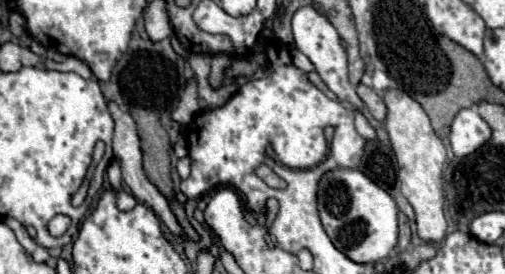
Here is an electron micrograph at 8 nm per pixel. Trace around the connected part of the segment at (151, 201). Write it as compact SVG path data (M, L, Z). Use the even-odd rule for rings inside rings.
M109 102L109 112L115 120L115 134L113 134L113 158L119 160L121 164L121 172L123 172L123 182L131 188L133 196L139 200L139 202L145 202L149 208L153 208L153 212L167 224L167 228L173 232L173 234L181 234L181 226L177 224L165 196L147 180L145 172L143 172L143 160L141 160L141 148L139 148L139 136L137 136L137 128L135 128L135 120L131 118L131 114L123 112L115 102Z

